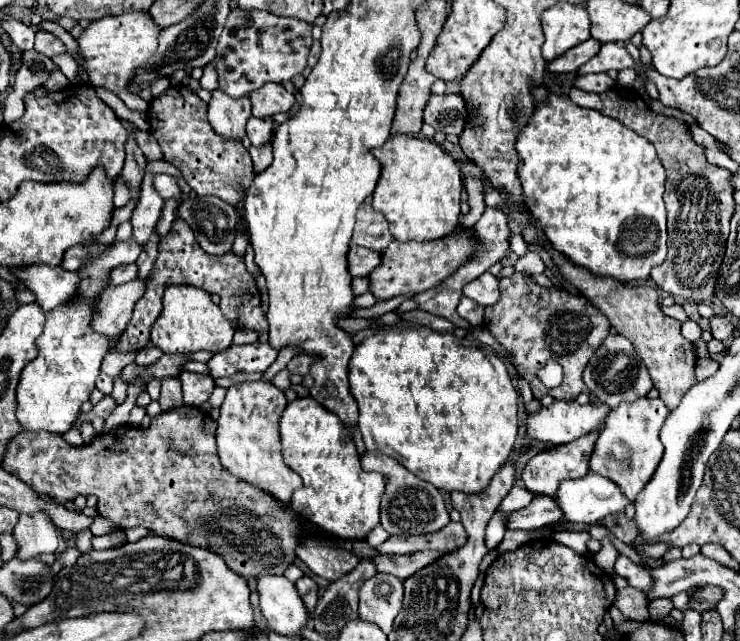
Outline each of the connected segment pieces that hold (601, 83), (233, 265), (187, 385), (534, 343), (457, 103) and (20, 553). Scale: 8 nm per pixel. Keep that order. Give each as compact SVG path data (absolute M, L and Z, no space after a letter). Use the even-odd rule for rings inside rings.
M590 73L590 75L578 75L574 79L574 87L592 91L592 93L602 93L614 87L614 79L608 77L608 73Z
M174 219L168 235L160 237L158 259L154 263L152 273L148 275L144 295L134 303L134 313L126 325L122 341L118 343L118 351L136 351L150 343L150 329L162 313L162 307L164 307L162 295L168 285L192 285L192 287L200 287L208 293L218 293L220 309L236 331L244 329L244 331L256 331L260 335L268 333L268 321L266 321L266 313L262 309L260 293L256 289L254 277L246 269L244 255L236 255L234 251L228 251L226 255L210 255L198 245L200 243L196 243L196 235L188 227L188 223L184 223L182 219Z
M184 371L180 373L180 381L182 381L184 403L194 405L194 407L200 407L204 401L208 401L210 393L216 387L216 381L210 375L202 375L202 373Z
M514 273L510 277L502 277L500 293L502 293L500 301L492 307L486 307L484 327L506 349L508 359L516 367L518 375L532 387L532 393L536 399L542 399L544 395L552 395L554 399L564 399L564 401L576 399L582 391L586 391L584 381L582 381L582 371L584 371L588 359L594 355L594 351L600 347L600 343L606 339L606 335L610 331L610 321L606 319L606 315L600 313L586 297L572 295L564 289L544 289L530 275L524 275L524 273ZM548 359L558 361L564 369L564 381L556 389L544 387L542 381L538 379L538 371L546 365Z
M444 93L444 95L430 95L424 107L424 121L432 125L436 131L460 135L466 127L468 119L468 105L464 95L460 93Z
M42 509L28 515L20 515L12 535L18 545L16 559L20 561L38 559L42 553L58 551L58 527Z

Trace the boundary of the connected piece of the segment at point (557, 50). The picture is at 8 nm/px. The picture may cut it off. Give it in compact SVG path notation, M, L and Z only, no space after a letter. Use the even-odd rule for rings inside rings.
M558 1L540 15L540 21L546 35L542 45L542 55L546 61L560 57L568 49L590 39L590 19L582 5Z

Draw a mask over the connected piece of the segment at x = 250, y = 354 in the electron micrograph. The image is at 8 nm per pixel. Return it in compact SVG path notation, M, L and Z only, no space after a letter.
M258 341L252 345L232 345L228 351L222 351L220 355L214 355L206 365L210 375L216 377L230 377L238 371L244 373L264 373L274 359L278 357L278 351L272 351L266 341Z

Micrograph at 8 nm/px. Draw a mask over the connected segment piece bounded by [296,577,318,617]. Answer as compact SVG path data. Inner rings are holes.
M302 577L296 581L296 589L302 597L302 601L306 603L308 611L310 611L310 617L312 617L312 607L316 605L316 599L318 599L318 587L316 583L310 579L310 577Z

